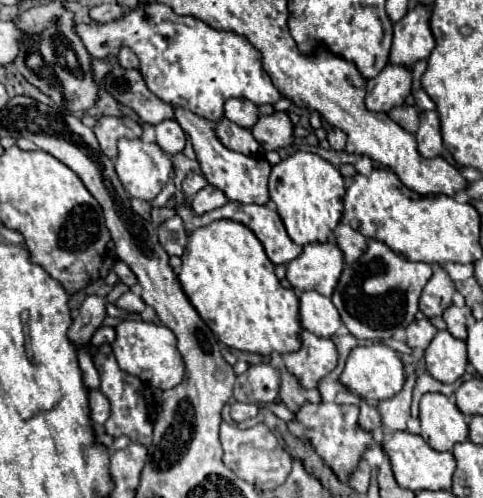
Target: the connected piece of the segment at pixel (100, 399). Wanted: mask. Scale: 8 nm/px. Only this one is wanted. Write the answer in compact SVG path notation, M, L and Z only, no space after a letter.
M99 390L89 392L89 416L93 424L105 424L109 418L109 400Z

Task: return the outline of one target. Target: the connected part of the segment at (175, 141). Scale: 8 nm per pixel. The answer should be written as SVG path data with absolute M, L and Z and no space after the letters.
M163 120L155 124L155 136L159 148L167 154L177 154L185 146L185 132L175 120Z

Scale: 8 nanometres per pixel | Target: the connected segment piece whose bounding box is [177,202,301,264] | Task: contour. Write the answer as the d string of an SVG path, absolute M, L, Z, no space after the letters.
M185 202L181 208L177 208L177 214L185 220L185 228L187 228L187 232L191 232L191 230L195 230L195 228L199 228L199 226L211 224L211 222L215 222L215 220L221 220L221 218L229 218L229 220L237 220L237 222L245 224L245 226L251 228L253 234L261 240L261 244L263 244L263 248L265 248L265 252L267 252L267 256L269 256L269 260L271 260L273 264L289 264L291 260L295 260L295 258L301 254L301 246L297 246L297 244L287 236L285 226L283 226L283 222L281 222L277 210L271 208L271 206L227 202L225 206L221 206L221 208L213 210L213 212L207 212L205 216L195 216L195 214L191 212L191 208L187 206L187 202Z

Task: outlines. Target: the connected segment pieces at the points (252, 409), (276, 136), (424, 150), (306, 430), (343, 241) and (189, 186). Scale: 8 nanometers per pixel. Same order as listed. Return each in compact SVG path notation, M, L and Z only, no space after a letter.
M235 402L235 404L231 406L231 418L233 418L235 422L245 422L245 420L249 420L249 418L255 418L257 412L259 412L259 406L255 406L255 404Z
M285 112L259 116L251 132L255 140L263 146L263 150L279 150L291 146L293 142L293 124Z
M435 110L431 112L421 112L421 124L415 134L419 152L425 158L435 158L443 150L443 138L441 138L441 124L439 124L439 114Z
M305 402L295 412L293 420L287 422L287 428L293 436L303 440L307 446L311 446L315 450L315 454L321 458L321 462L327 468L331 468L341 482L349 482L351 474L359 466L359 460L363 458L365 448L377 444L375 440L371 440L373 432L367 432L361 426L357 426L359 424L357 418L359 418L359 406L353 406L353 404L335 404L335 402L311 404L311 402Z
M339 222L339 226L333 230L333 234L335 234L337 246L343 250L347 264L353 264L367 248L367 238L361 232L347 226L345 222Z
M187 174L187 178L183 180L183 192L185 192L185 196L187 198L191 198L191 196L195 196L201 188L205 188L207 186L207 180L201 176L201 174Z

